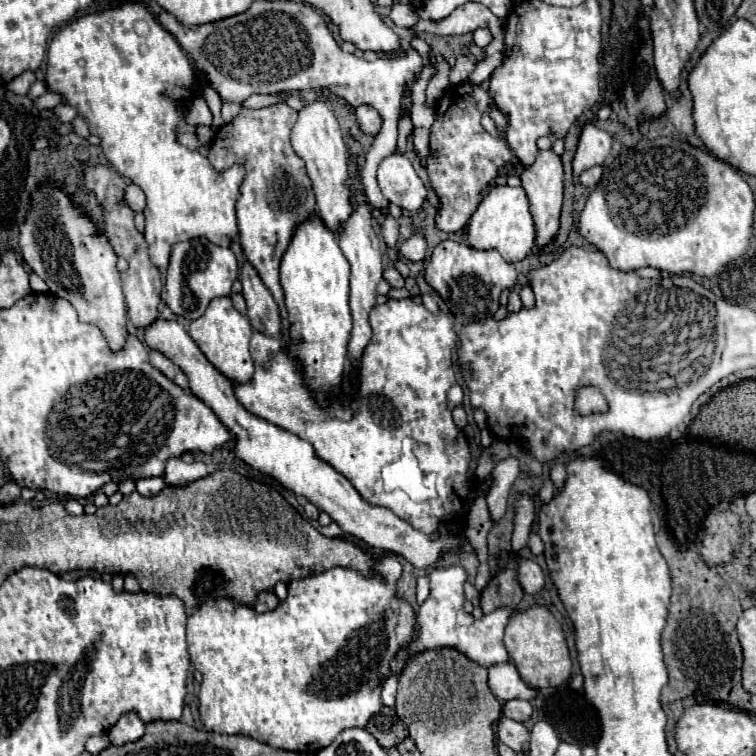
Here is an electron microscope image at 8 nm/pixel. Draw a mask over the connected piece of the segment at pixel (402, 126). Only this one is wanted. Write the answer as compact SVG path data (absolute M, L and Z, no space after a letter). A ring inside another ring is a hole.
M402 108L402 116L398 118L398 140L396 146L396 152L398 154L405 153L407 139L410 134L412 134L412 120L408 118L408 112L404 112L404 108Z

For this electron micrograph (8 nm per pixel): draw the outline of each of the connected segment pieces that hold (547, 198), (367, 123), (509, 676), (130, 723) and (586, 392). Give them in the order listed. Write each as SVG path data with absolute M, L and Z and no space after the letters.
M538 152L538 158L532 166L524 168L524 172L520 174L522 180L522 188L528 196L528 204L530 204L530 212L532 212L532 220L536 224L536 250L542 250L544 246L548 246L556 232L558 232L558 220L560 220L560 208L562 208L562 162L560 158L552 152Z
M362 104L356 108L356 120L364 134L376 136L381 130L382 120L380 120L378 112L376 112L376 108L372 108L368 104Z
M510 662L508 664L496 664L488 670L488 686L500 702L506 702L506 700L512 700L512 698L532 700L540 694L538 690L524 684L516 666L510 664Z
M126 712L108 732L108 738L114 746L122 746L128 742L136 742L140 740L144 734L144 722L134 714L134 712Z
M580 386L576 390L576 402L574 402L574 412L580 416L588 414L602 414L608 410L608 402L600 388L596 386Z

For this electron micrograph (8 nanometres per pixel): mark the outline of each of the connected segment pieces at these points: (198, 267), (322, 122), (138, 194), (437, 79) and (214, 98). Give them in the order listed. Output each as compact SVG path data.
M192 238L178 242L172 246L168 274L164 282L166 304L176 316L196 320L204 314L212 298L230 294L236 276L238 276L238 262L230 248L216 246L206 238Z
M322 100L306 104L298 114L298 122L292 128L290 138L292 138L294 152L306 162L306 170L316 194L316 208L318 208L320 220L324 220L326 228L332 228L332 232L338 234L342 226L346 224L346 220L352 216L354 202L352 202L352 188L348 186L348 180L350 180L348 148L344 144L334 112Z
M128 184L126 190L124 190L124 204L132 212L142 212L144 206L146 206L146 196L144 196L144 192L136 184Z
M440 60L440 62L434 62L434 76L428 80L428 88L426 88L426 102L428 106L432 106L448 88L450 88L450 82L448 82L448 74L450 74L450 64L446 60Z
M204 88L204 100L206 101L208 108L212 110L212 114L214 114L214 122L212 122L212 130L216 132L218 128L222 128L224 126L224 120L222 120L221 116L221 108L222 101L220 96L218 96L218 92L214 90L214 88Z

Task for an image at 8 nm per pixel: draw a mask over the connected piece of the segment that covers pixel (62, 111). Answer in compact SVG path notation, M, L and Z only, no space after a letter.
M60 104L54 112L56 112L56 116L58 116L62 122L72 122L72 120L78 116L76 108L72 108L70 104Z

